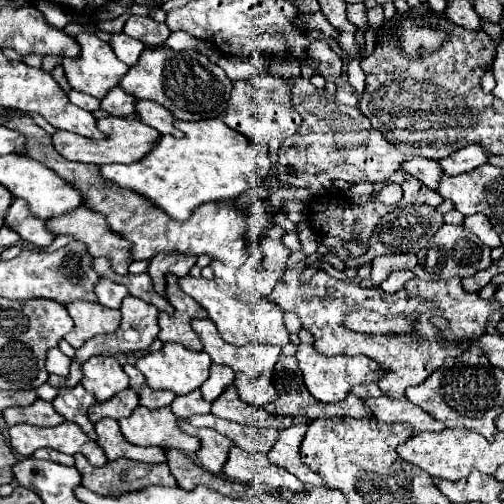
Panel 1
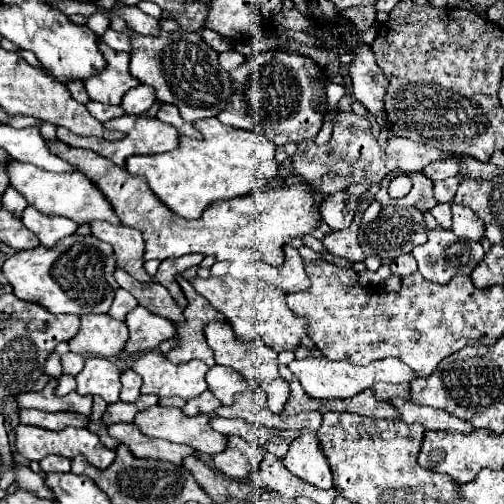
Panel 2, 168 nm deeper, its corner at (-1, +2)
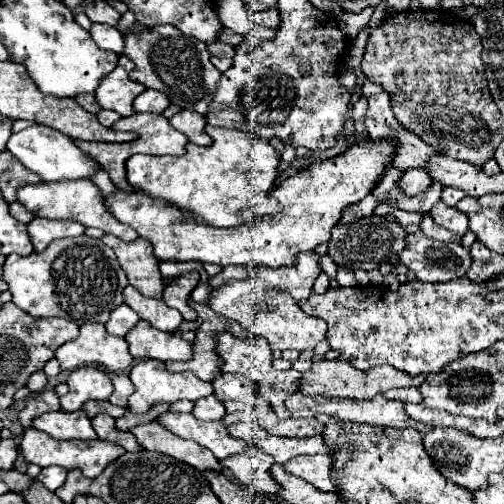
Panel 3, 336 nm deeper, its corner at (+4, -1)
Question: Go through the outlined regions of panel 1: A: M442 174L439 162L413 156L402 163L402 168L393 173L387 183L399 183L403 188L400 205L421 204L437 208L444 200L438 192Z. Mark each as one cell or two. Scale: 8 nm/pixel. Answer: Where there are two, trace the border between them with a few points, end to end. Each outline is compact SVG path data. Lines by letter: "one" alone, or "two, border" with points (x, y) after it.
A: two, border (401, 170), (418, 178), (427, 186), (437, 191)

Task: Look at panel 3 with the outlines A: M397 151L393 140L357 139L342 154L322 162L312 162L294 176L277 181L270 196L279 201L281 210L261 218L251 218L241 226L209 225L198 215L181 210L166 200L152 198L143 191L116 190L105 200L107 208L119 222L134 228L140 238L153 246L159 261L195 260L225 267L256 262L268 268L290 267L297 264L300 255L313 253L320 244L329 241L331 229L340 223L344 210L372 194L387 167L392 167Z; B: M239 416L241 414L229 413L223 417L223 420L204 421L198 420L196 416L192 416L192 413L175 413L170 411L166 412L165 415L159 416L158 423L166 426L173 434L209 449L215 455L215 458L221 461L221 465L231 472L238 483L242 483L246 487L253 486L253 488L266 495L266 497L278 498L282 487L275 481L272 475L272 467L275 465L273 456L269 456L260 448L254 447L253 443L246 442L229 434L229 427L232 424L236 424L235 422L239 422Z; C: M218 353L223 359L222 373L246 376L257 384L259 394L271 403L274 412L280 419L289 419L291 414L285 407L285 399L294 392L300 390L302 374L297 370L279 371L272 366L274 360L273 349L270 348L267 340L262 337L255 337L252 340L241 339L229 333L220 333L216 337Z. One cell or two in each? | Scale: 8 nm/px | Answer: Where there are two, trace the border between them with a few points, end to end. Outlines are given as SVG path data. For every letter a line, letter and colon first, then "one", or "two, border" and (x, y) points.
A: one
B: two, border (253, 447), (249, 447), (245, 451), (231, 455), (221, 461)
C: one

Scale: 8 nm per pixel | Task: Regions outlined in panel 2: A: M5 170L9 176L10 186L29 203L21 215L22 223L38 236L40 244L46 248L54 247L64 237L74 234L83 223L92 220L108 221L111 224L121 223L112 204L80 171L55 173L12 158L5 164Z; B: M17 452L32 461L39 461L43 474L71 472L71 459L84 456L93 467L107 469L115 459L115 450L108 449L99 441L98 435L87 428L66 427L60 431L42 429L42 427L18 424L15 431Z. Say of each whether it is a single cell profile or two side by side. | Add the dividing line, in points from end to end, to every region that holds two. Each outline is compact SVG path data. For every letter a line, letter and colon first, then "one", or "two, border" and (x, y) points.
A: two, border (28, 204), (35, 206), (47, 215), (71, 217), (78, 225)
B: two, border (70, 460), (58, 454), (47, 454), (39, 462)

